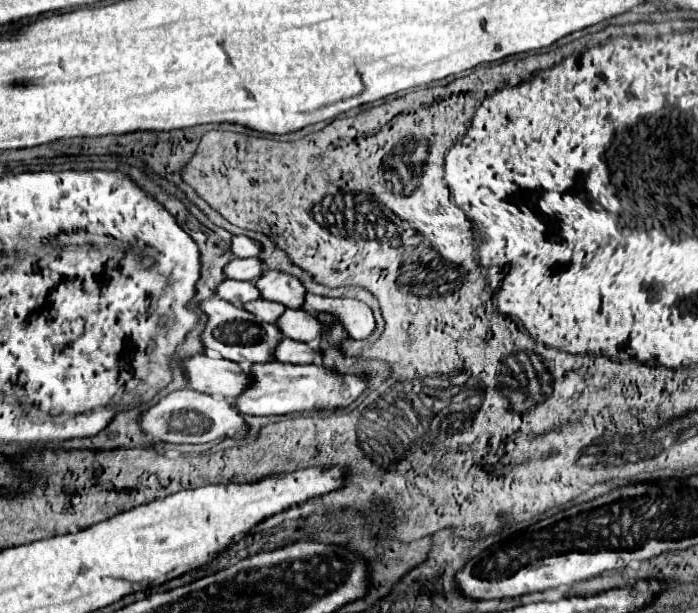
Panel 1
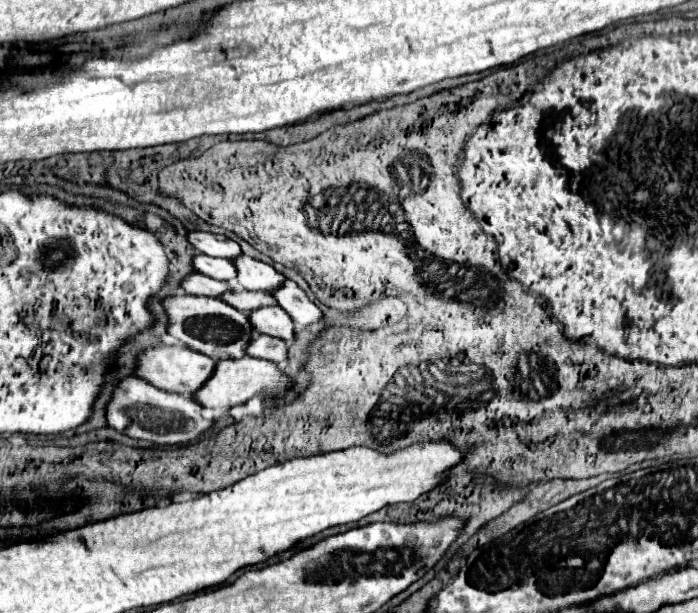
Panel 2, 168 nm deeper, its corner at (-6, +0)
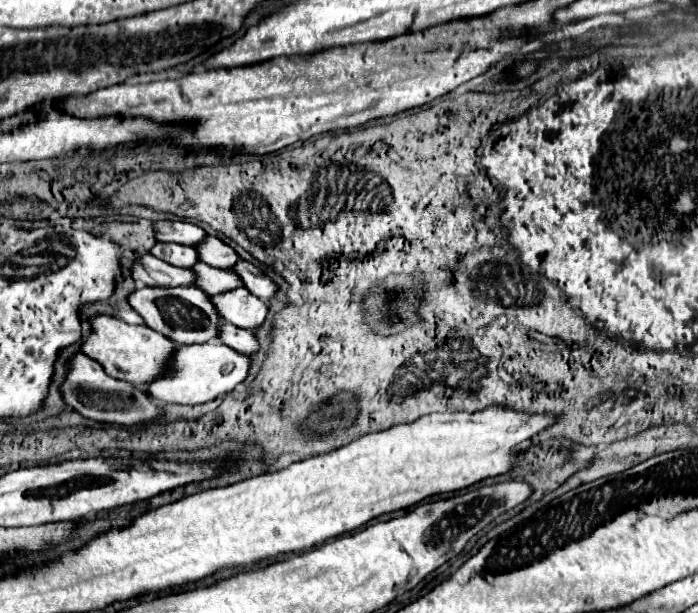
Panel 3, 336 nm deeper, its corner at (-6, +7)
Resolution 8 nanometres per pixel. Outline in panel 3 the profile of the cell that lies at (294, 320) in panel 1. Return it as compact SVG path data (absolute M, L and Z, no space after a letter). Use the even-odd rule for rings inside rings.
M236 287L224 293L212 295L210 301L220 317L224 317L228 323L240 329L260 327L268 313L268 305L262 303L258 297L254 297L244 287Z

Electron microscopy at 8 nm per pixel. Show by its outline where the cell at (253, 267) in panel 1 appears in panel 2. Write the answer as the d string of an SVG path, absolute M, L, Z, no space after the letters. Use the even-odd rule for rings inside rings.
M200 254L194 258L194 270L200 274L206 274L206 276L212 276L216 280L226 280L226 282L232 282L238 276L236 264L232 260L212 258L206 254Z

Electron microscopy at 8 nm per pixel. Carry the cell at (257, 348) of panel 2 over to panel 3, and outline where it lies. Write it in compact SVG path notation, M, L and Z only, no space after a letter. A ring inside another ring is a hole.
M228 321L220 323L218 327L218 341L228 345L230 349L242 353L242 355L250 355L254 351L258 351L258 341L254 337L252 331L244 331Z

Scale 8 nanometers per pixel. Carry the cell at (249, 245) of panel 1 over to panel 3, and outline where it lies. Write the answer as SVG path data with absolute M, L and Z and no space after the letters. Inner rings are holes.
M154 221L154 237L156 241L172 241L180 245L196 245L196 241L204 239L204 229L188 221Z

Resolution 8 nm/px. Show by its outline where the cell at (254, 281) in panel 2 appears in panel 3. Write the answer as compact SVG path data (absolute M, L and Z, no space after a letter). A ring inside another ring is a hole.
M206 235L194 249L198 253L198 261L212 267L220 267L220 269L226 269L240 259L224 241L212 235Z

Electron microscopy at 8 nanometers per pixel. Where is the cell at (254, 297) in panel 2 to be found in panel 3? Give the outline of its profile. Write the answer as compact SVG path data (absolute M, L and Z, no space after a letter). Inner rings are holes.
M196 263L192 267L192 271L196 273L194 285L198 289L202 289L206 295L216 295L216 293L228 291L228 289L242 287L242 281L228 269L212 269L210 265Z

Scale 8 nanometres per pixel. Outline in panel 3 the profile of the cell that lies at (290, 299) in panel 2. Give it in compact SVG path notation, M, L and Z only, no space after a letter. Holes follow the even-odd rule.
M238 261L238 265L232 265L232 271L238 273L244 287L260 301L268 301L276 293L276 285L272 285L272 281L256 265L248 261Z

